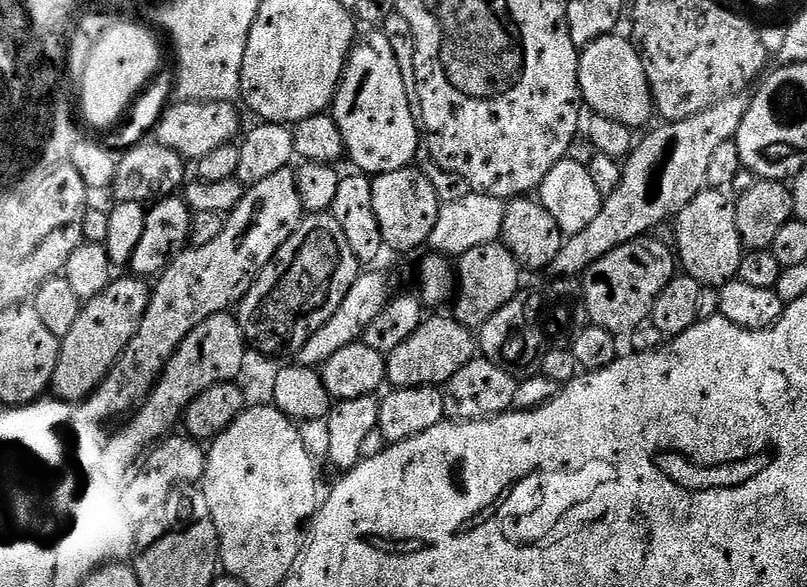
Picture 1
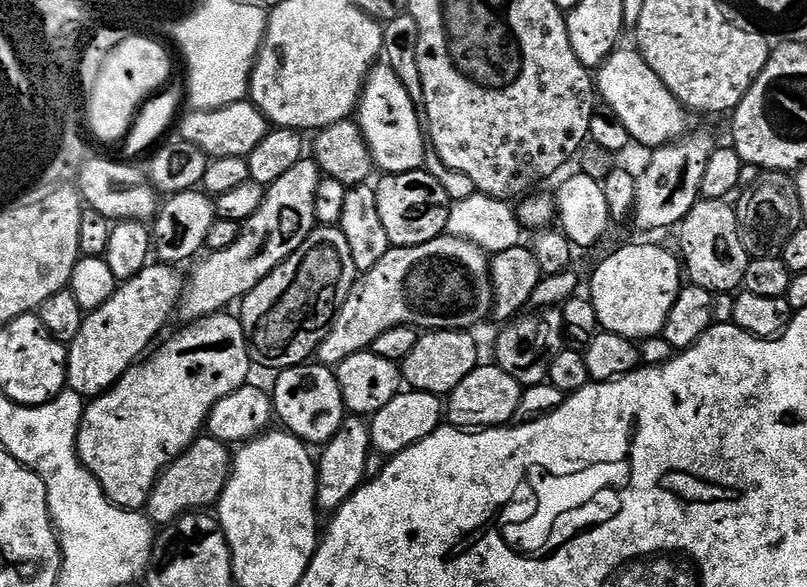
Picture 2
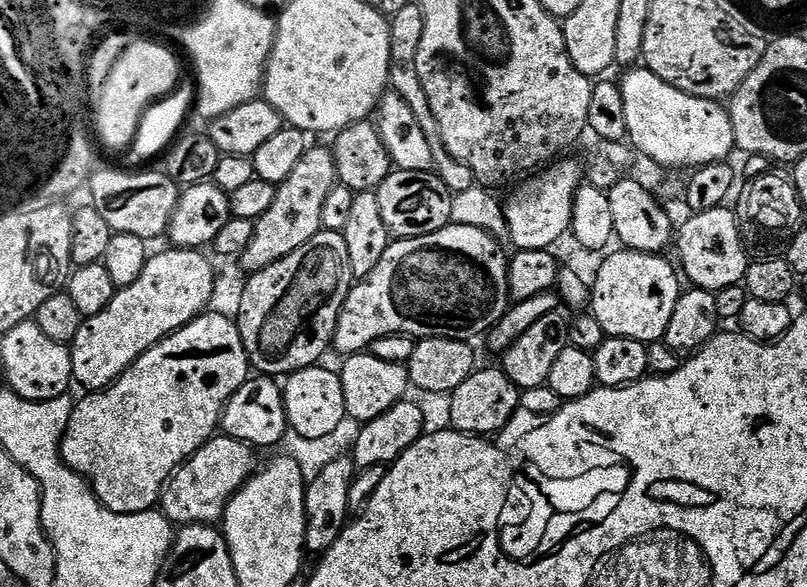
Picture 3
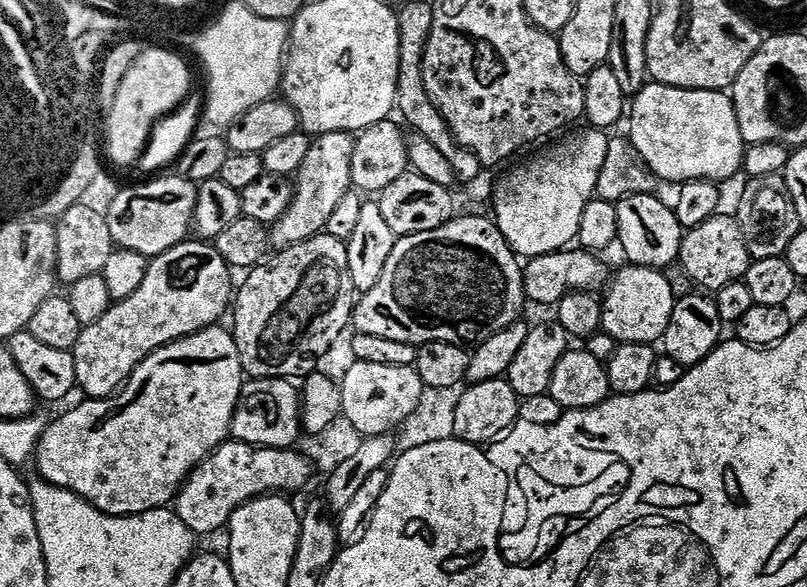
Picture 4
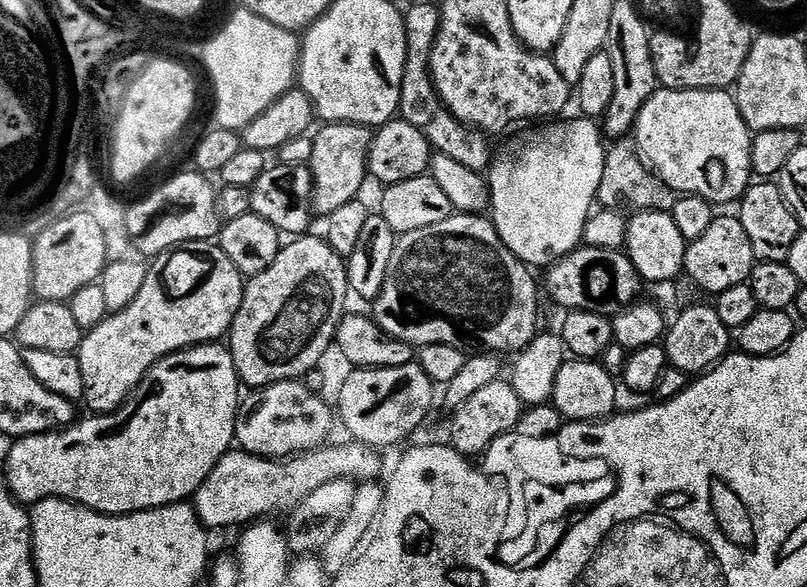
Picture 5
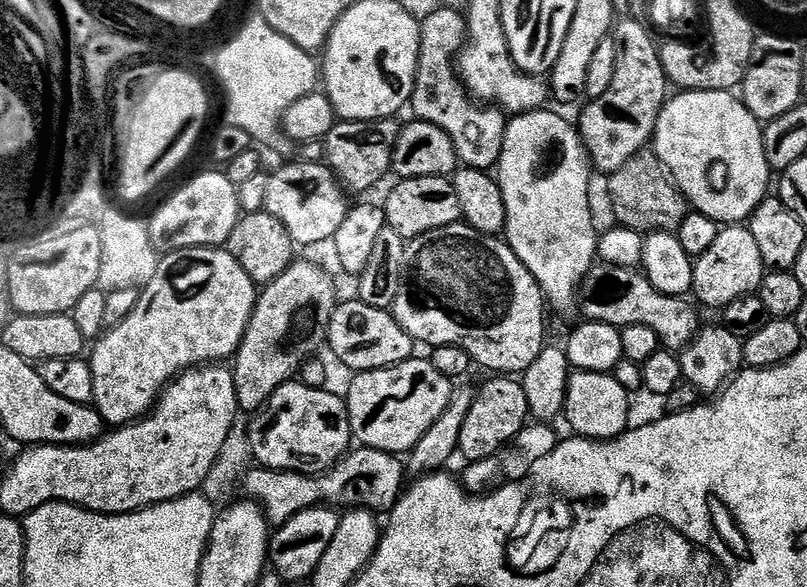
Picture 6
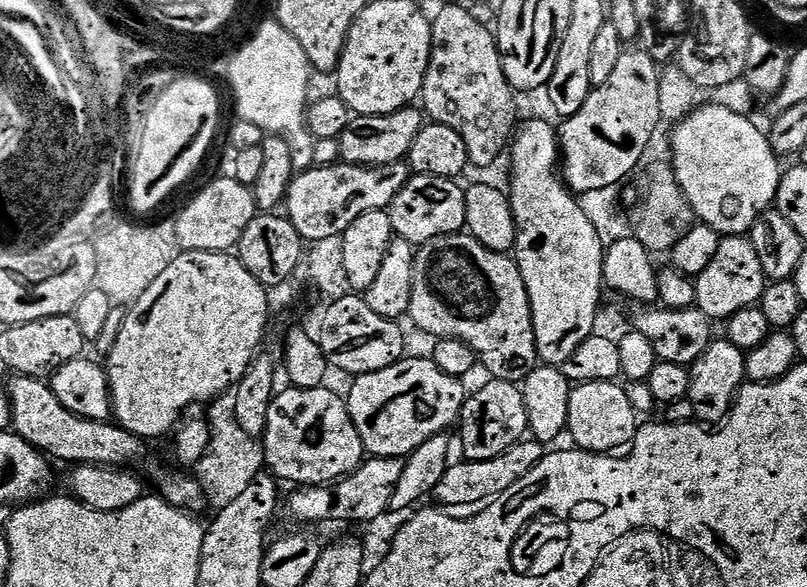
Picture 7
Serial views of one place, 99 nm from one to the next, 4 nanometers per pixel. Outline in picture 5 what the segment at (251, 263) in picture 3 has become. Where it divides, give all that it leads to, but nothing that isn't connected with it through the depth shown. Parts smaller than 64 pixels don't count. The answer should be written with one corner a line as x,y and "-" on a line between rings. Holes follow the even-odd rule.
329,124
323,125
324,129
320,133
317,131
313,139
313,156
310,163
312,170
312,206
317,217
329,218
336,210
342,209
352,200
361,195
359,193
364,188
364,180
369,179
368,155
372,145
374,135
371,127
362,124

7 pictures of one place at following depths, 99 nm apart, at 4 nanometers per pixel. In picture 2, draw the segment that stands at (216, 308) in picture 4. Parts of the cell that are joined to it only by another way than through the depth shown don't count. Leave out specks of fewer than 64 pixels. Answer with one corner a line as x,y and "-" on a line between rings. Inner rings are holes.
163,264
143,268
134,278
123,281
105,304
85,315
78,338
67,345
67,387
71,391
85,398
107,392
153,347
152,339
164,326
164,272

